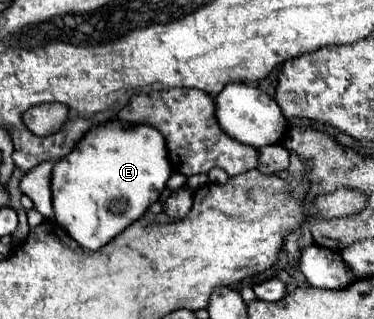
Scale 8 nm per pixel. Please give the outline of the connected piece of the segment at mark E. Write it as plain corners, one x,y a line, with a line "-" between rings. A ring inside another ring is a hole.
114,121
90,133
70,155
56,163
52,171
52,205
56,221
70,237
80,247
96,251
160,199
172,167
166,155
166,141
154,127
124,127

